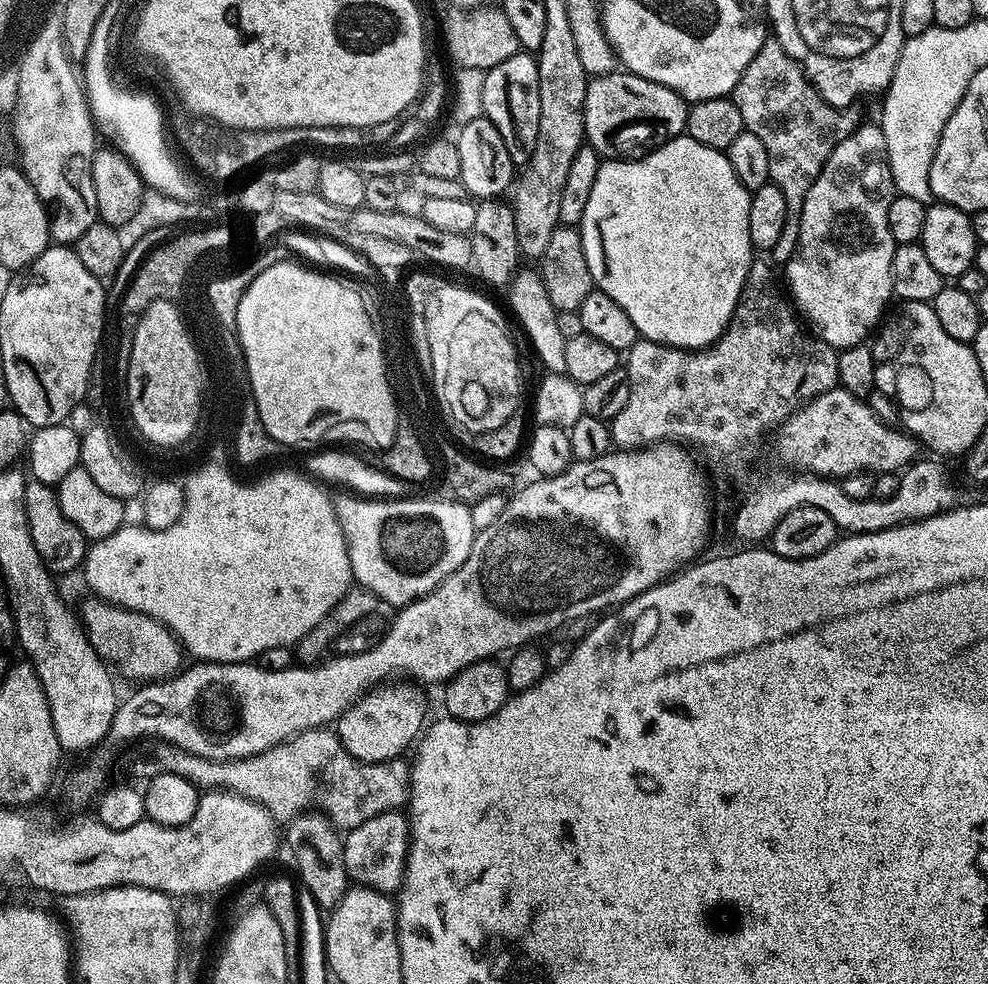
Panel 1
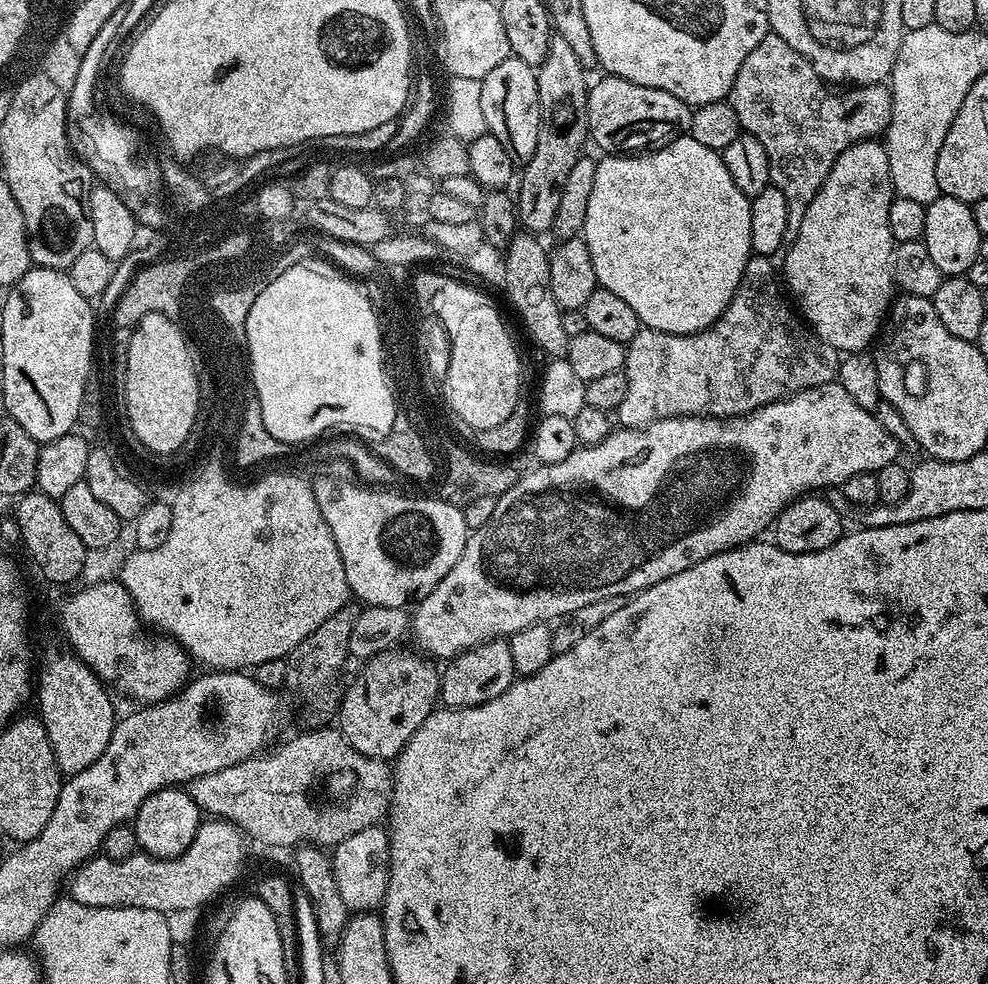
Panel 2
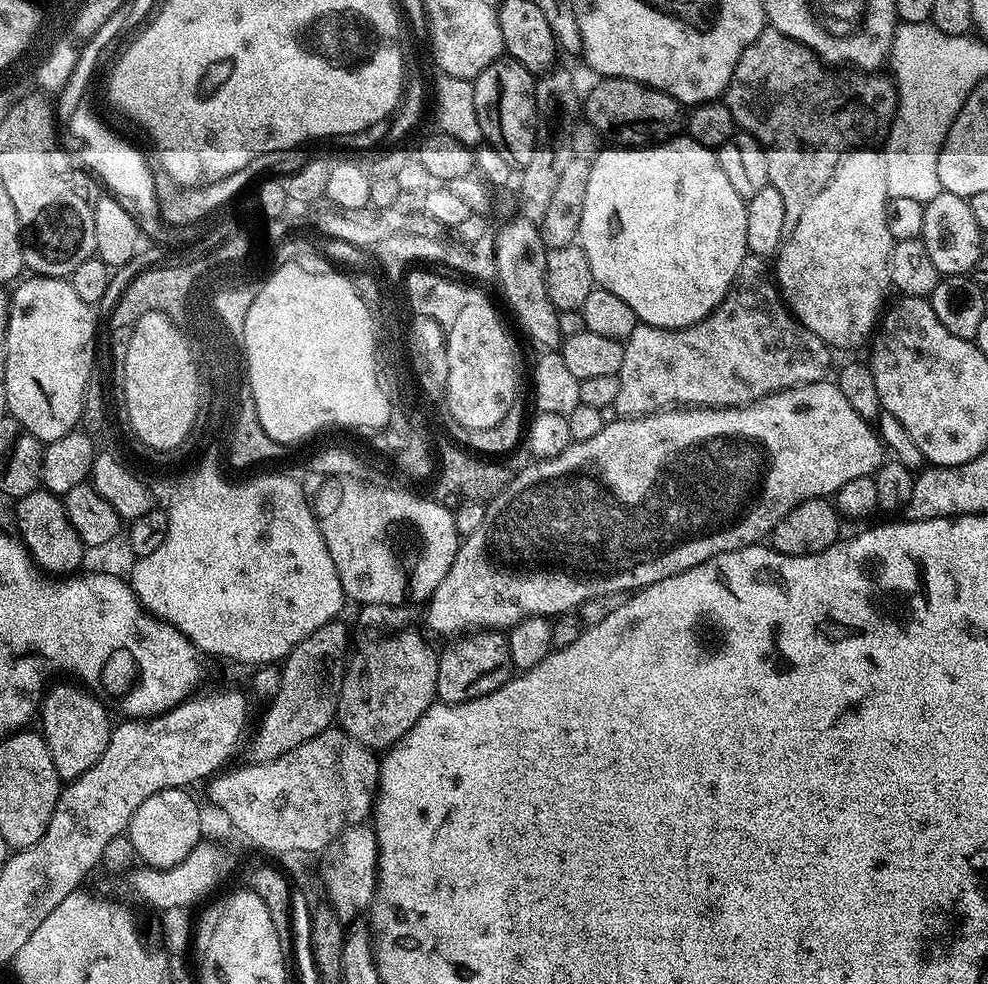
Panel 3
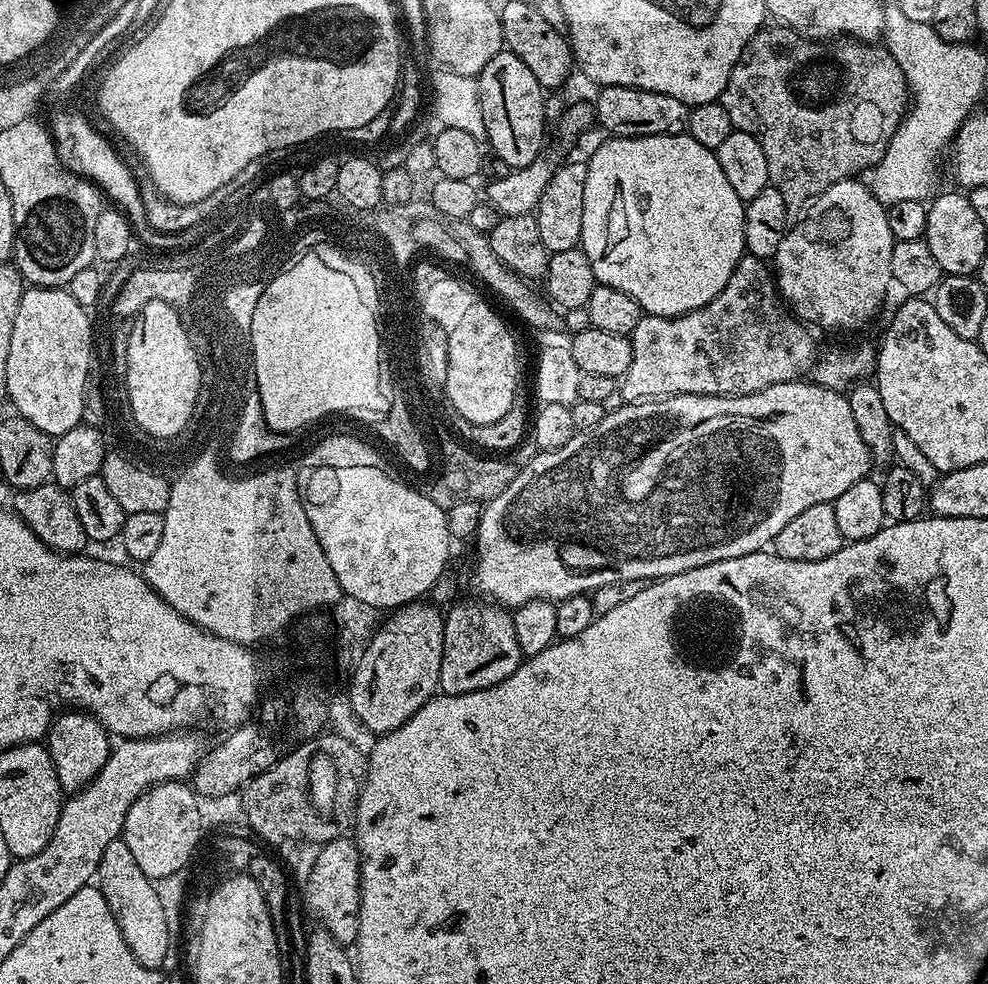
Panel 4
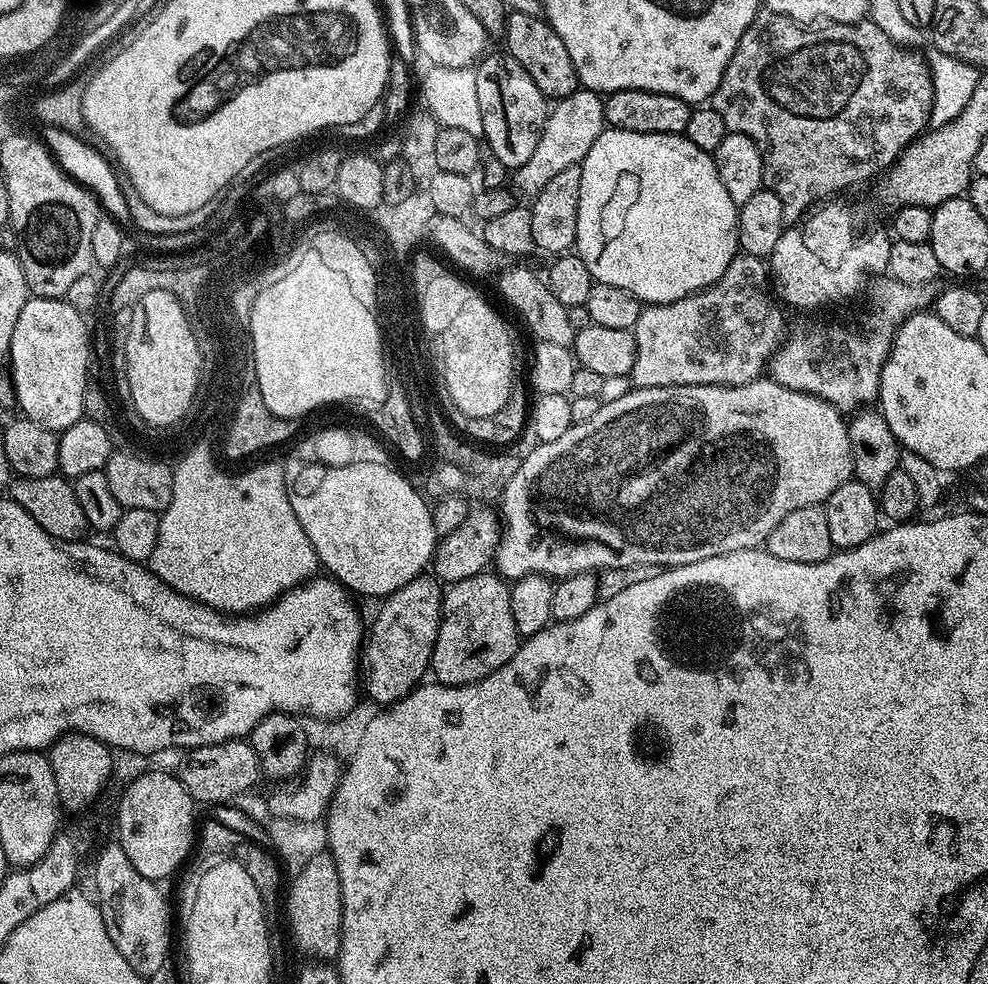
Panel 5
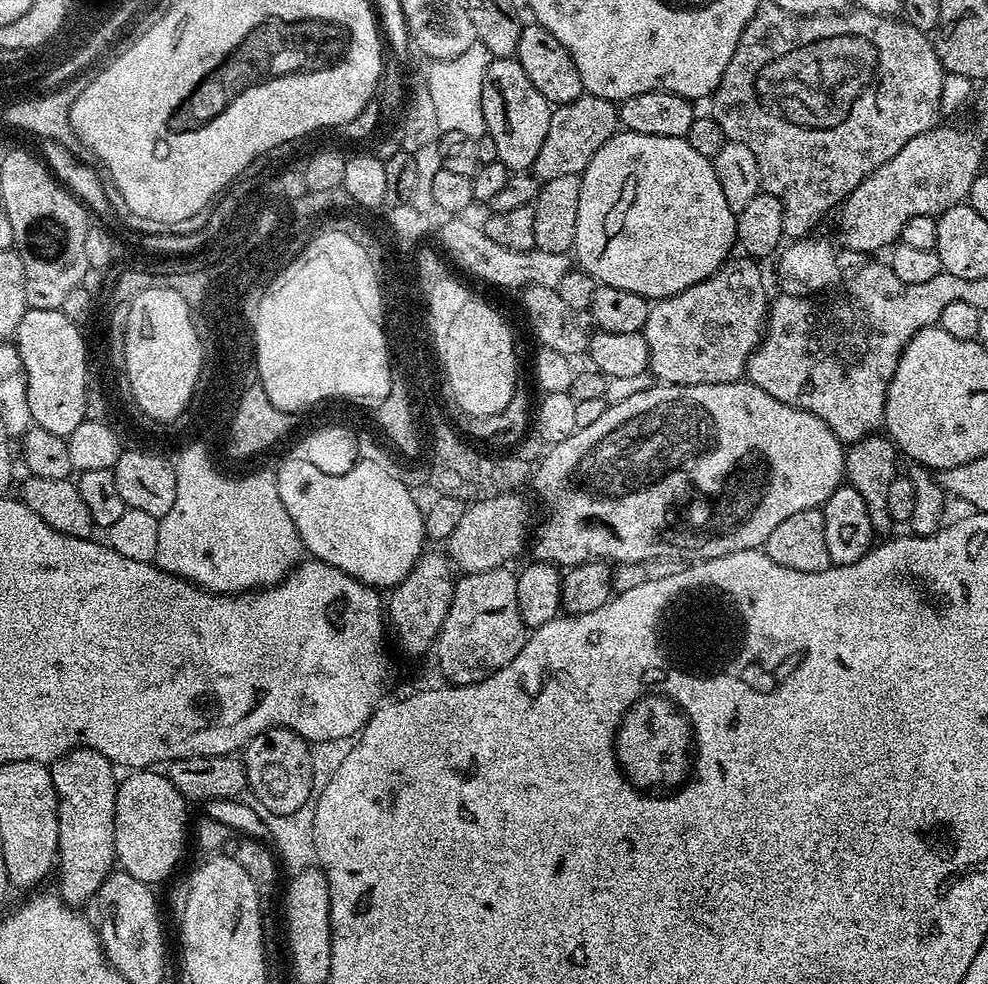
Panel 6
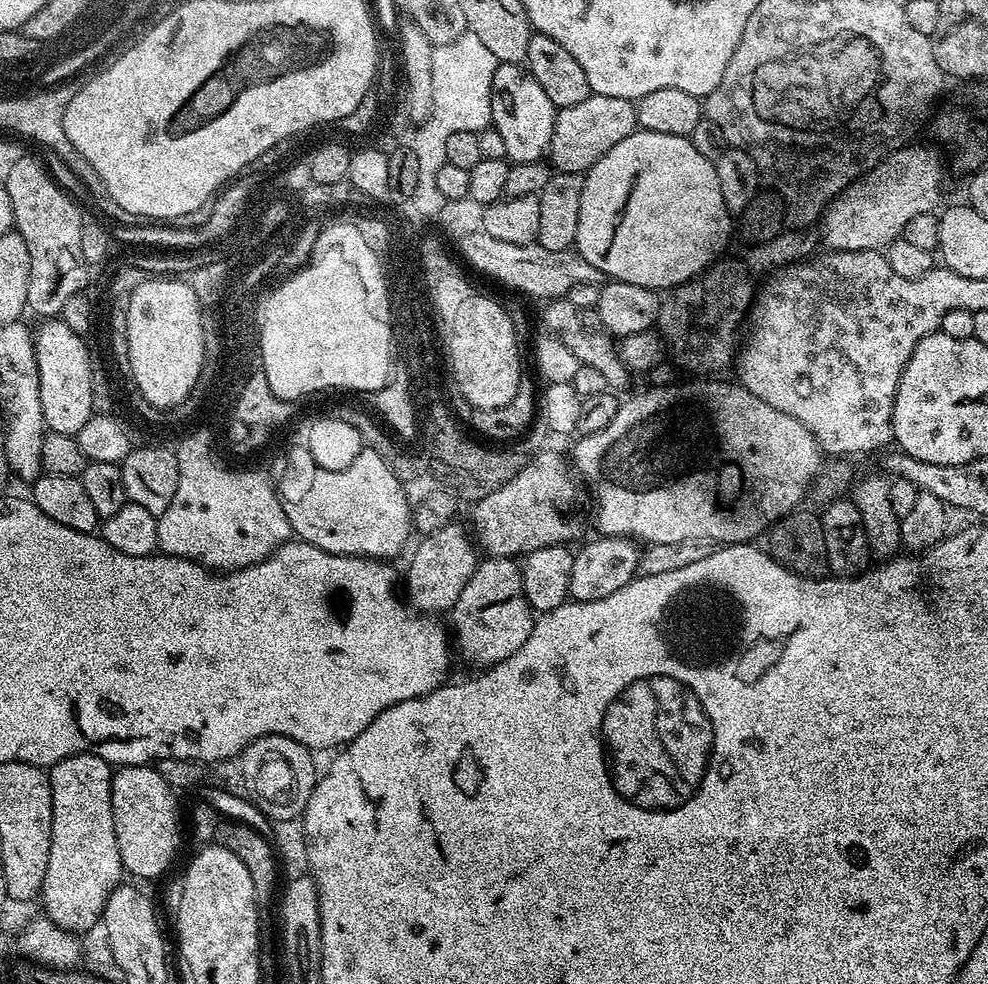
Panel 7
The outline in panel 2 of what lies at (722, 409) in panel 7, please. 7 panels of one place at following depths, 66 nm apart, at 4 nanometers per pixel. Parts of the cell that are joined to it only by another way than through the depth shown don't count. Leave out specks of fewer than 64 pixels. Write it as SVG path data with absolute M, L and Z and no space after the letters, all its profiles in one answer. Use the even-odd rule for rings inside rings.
M838 382L824 384L818 390L809 390L806 393L793 393L792 396L755 409L747 416L671 416L665 420L655 420L645 428L617 427L605 440L598 442L598 446L577 447L576 451L570 454L570 458L562 462L541 464L533 467L533 472L524 472L514 486L510 486L505 493L495 498L496 505L490 520L467 537L462 558L458 558L448 573L432 585L430 594L415 605L416 610L411 613L410 639L417 644L413 645L425 657L447 662L461 652L476 648L488 640L510 638L518 630L526 630L541 622L553 622L552 620L558 619L559 616L580 612L599 600L612 600L615 596L631 597L666 578L674 578L674 574L682 574L682 570L706 558L719 556L730 548L738 548L741 544L755 541L759 537L756 535L767 524L769 527L793 500L817 490L824 490L820 488L828 488L831 484L842 486L846 478L854 478L854 474L881 472L887 464L897 463L899 456L896 455L899 452L902 452L901 445L876 421L875 415L858 406L858 402L854 402L854 398L850 398Z

